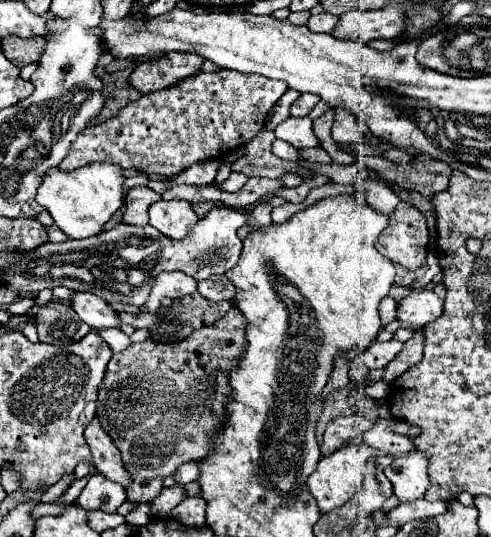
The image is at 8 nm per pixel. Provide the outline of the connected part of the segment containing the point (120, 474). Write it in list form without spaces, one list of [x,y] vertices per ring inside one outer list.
[[[93,419],[89,423],[89,427],[85,429],[85,439],[91,447],[93,453],[93,465],[95,469],[105,475],[107,479],[127,487],[131,483],[131,475],[125,471],[123,463],[121,463],[121,453],[115,447],[115,443],[111,441],[111,437],[101,429],[99,421]]]

